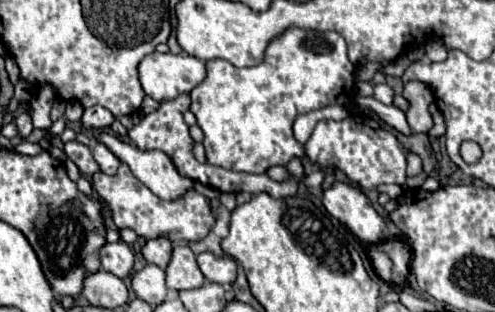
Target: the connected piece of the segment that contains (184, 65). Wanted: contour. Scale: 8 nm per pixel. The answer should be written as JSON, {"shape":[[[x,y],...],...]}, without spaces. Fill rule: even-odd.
{"shape":[[[184,51],[179,54],[153,52],[139,64],[143,90],[157,102],[167,102],[183,92],[191,92],[203,82],[205,74],[205,62]]]}

